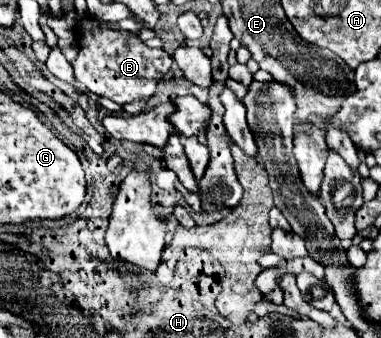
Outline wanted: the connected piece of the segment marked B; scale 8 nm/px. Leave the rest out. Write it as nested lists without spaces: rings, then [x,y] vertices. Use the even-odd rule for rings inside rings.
[[[91,16],[79,20],[77,42],[79,54],[73,62],[75,78],[93,94],[105,96],[121,106],[149,98],[155,92],[157,82],[171,72],[173,60],[165,50],[151,50],[135,34],[115,32],[109,28],[107,22],[97,22]]]

